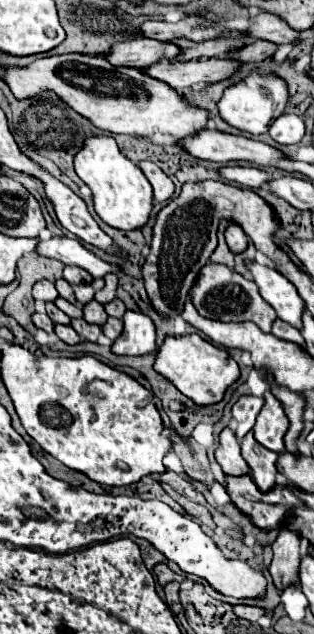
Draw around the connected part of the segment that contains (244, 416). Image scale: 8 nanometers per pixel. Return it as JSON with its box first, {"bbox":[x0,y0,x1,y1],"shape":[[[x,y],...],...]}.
{"bbox":[233,394,263,440],"shape":[[[253,394],[239,396],[239,400],[235,402],[235,406],[233,406],[233,418],[237,420],[235,436],[237,436],[239,440],[253,428],[255,418],[257,418],[261,406],[263,406],[263,398],[253,396]]]}

